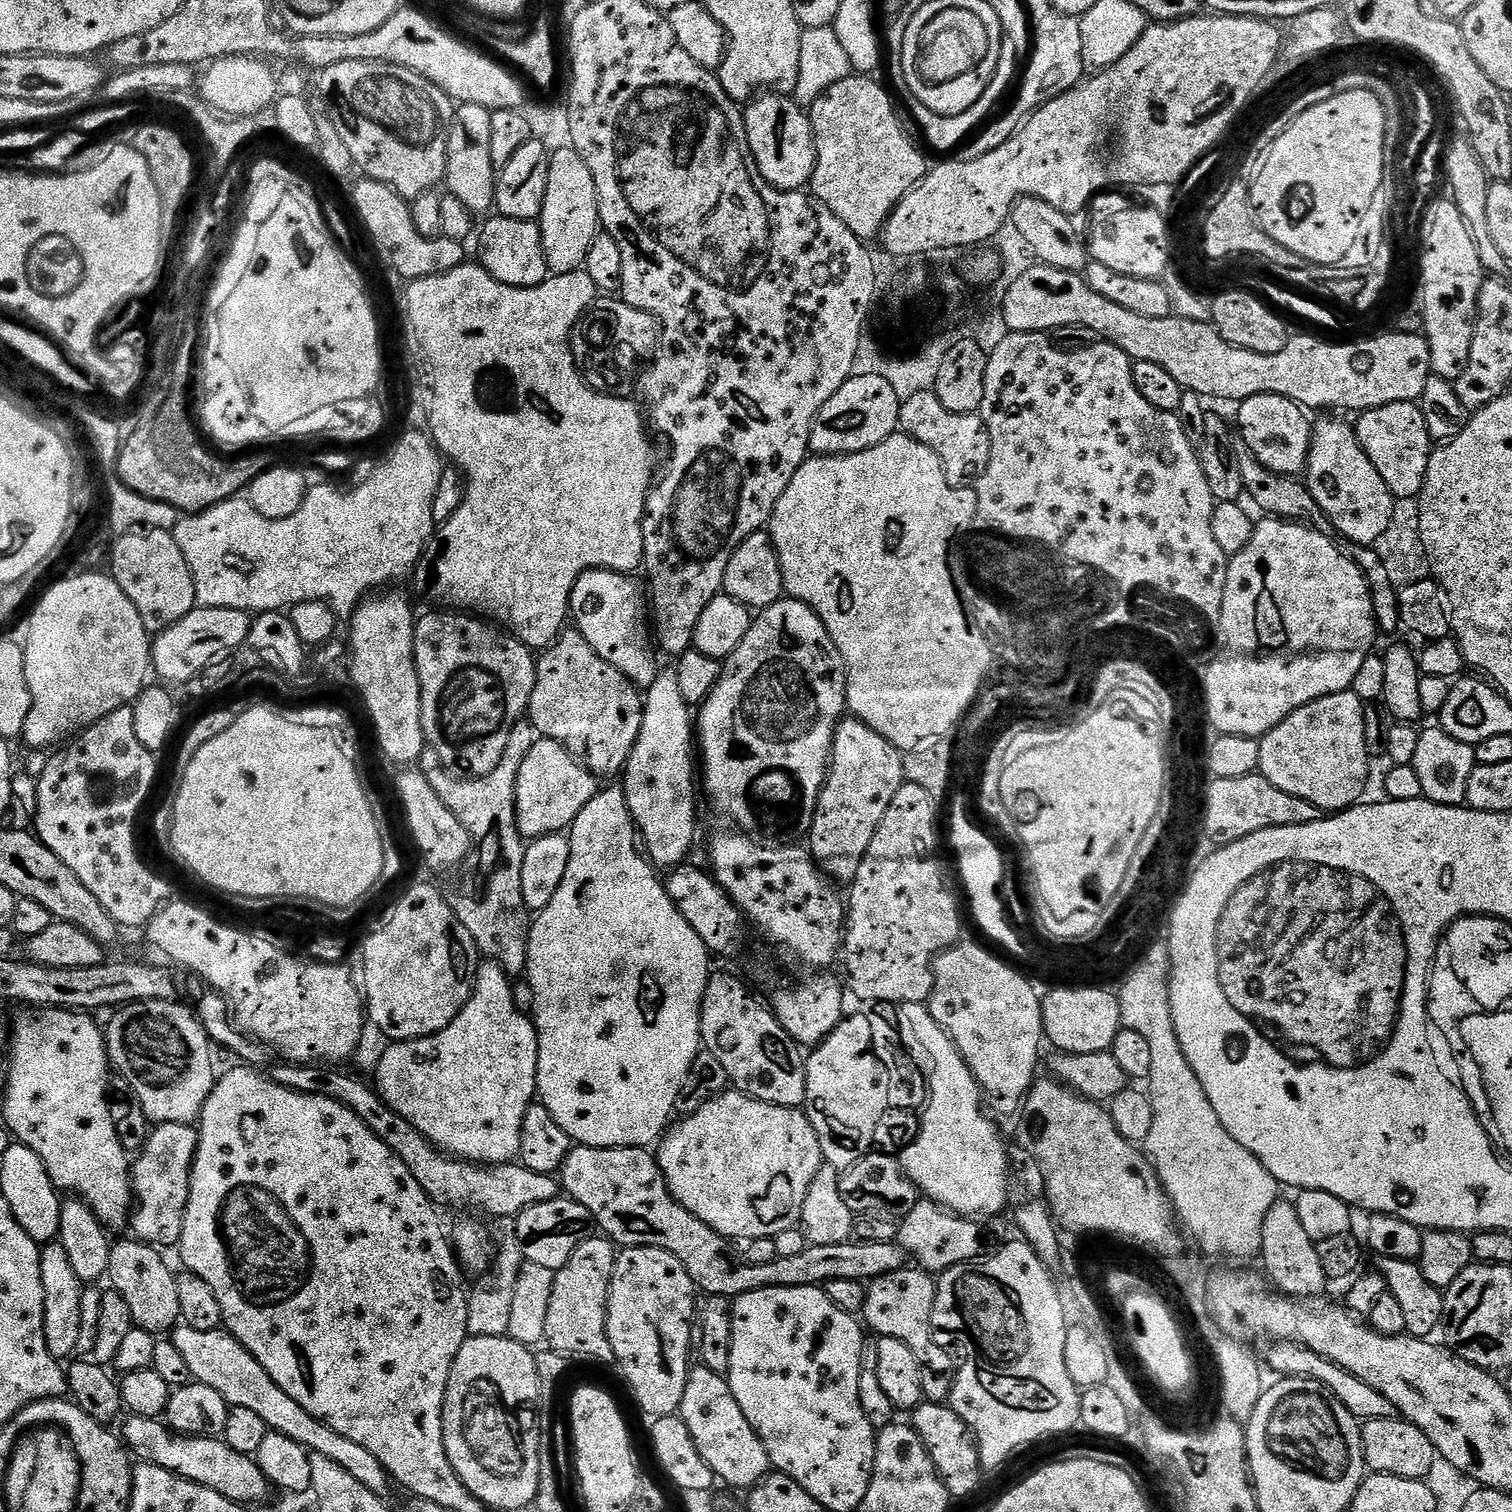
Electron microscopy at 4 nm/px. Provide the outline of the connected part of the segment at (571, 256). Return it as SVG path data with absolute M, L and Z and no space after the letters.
M570 146L560 148L556 153L547 157L548 173L544 183L544 201L540 204L540 251L544 254L544 265L553 276L561 276L567 272L575 272L583 265L586 254L592 245L592 239L598 235L600 211L596 201L594 178L590 174L586 162Z

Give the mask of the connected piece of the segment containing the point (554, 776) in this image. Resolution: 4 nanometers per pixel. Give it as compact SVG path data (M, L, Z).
M537 739L516 775L516 829L525 841L554 836L571 829L574 818L598 791L597 777L576 763L557 740Z

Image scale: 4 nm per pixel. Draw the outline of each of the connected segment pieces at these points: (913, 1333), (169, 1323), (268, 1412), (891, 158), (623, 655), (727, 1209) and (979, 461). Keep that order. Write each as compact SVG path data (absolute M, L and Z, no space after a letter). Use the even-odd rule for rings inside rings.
M905 1266L899 1272L880 1276L867 1285L862 1305L862 1320L869 1333L876 1332L877 1337L893 1336L898 1338L898 1342L906 1342L906 1346L910 1346L920 1365L927 1371L929 1368L932 1372L951 1373L954 1360L940 1348L928 1348L933 1336L930 1329L935 1297L936 1280L933 1273L925 1272L916 1266Z
M135 1238L120 1240L108 1249L107 1283L111 1291L122 1298L130 1312L133 1325L153 1334L168 1334L177 1327L180 1320L176 1276L168 1269L168 1264L159 1256L153 1245Z
M180 1326L171 1333L170 1341L182 1354L186 1366L190 1366L191 1379L216 1390L225 1405L250 1410L262 1420L268 1430L280 1432L301 1447L307 1448L309 1453L338 1462L338 1466L354 1474L354 1478L358 1478L358 1482L362 1482L371 1492L383 1493L386 1473L374 1456L368 1450L362 1450L362 1446L358 1446L356 1442L350 1442L350 1438L342 1438L342 1434L330 1430L321 1420L315 1420L306 1410L302 1410L227 1331L207 1332Z
M853 74L847 76L842 82L838 82L834 86L830 86L830 90L826 90L816 101L810 106L810 119L812 121L812 141L816 144L816 169L812 172L810 181L810 192L813 197L827 211L832 212L838 217L851 232L856 235L859 240L871 242L872 239L879 237L882 232L882 227L885 221L888 220L888 215L896 208L896 203L904 197L908 191L919 182L925 174L928 173L930 164L929 161L924 161L924 156L918 149L912 145L910 137L904 133L904 128L900 125L900 120L896 117L896 108L892 105L892 100L888 97L888 92L879 84L878 81L872 80L868 74Z
M593 568L576 580L568 595L568 607L571 619L576 619L575 631L590 642L594 654L610 662L610 666L621 672L629 684L645 690L651 686L658 664L652 661L653 645L650 643L650 624L646 619L646 596L632 579L631 575L619 570Z
M725 1090L698 1111L677 1119L665 1131L659 1148L660 1173L673 1198L732 1242L767 1240L793 1227L800 1219L802 1202L806 1202L806 1190L822 1167L820 1143L803 1111L767 1104L735 1090Z
M935 391L906 398L900 405L898 428L903 435L922 442L922 446L938 456L946 482L955 488L966 488L971 480L977 480L990 462L990 434L982 417L971 412L954 414L954 410L946 410L946 406L938 402Z

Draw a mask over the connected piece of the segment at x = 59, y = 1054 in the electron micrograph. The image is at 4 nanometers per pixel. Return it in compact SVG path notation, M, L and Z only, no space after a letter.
M45 1008L43 1010L25 1011L25 1016L20 1016L16 1020L16 1025L12 1028L12 1049L8 1052L8 1085L4 1088L4 1120L7 1131L19 1143L25 1144L42 1162L48 1171L48 1177L52 1179L57 1189L68 1191L68 1194L75 1194L83 1200L92 1213L98 1217L100 1223L109 1229L125 1227L130 1216L130 1209L134 1204L134 1197L130 1189L130 1160L120 1145L120 1140L116 1137L116 1124L112 1120L112 1108L108 1104L108 1072L110 1076L110 1061L108 1049L104 1043L104 1033L101 1025L96 1025L91 1020L91 1015L80 1010L69 1010L67 1008Z

